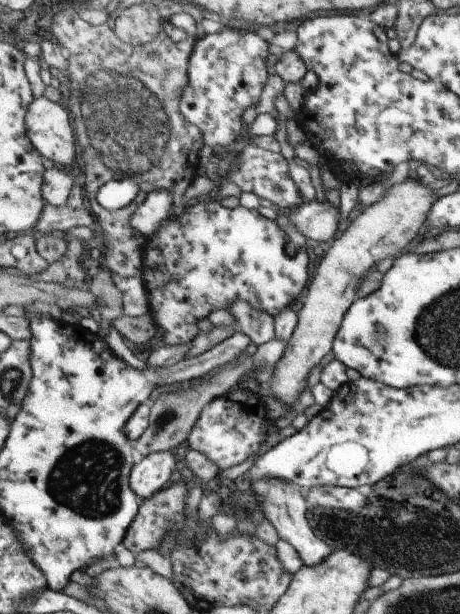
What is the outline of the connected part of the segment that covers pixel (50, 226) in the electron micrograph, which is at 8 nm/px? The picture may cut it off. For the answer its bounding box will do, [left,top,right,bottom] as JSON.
[34,204,98,234]

